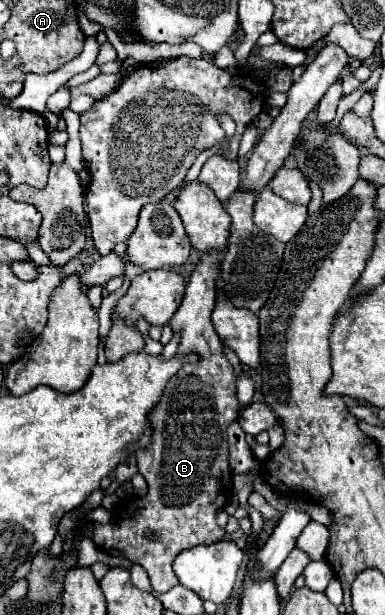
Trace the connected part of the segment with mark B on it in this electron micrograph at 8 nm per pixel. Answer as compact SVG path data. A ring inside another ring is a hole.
M210 251L200 257L200 263L196 271L192 273L188 285L186 285L186 295L182 299L182 305L170 319L170 327L174 333L180 335L180 345L176 355L188 355L196 353L200 357L198 363L186 363L166 385L160 403L150 411L148 421L152 427L152 443L146 449L136 451L136 463L140 475L148 483L148 493L144 497L132 497L122 503L122 507L116 513L116 525L110 523L94 523L92 531L92 541L110 557L124 557L130 563L142 565L150 577L152 589L156 595L162 595L170 591L174 585L178 585L176 573L172 569L174 557L190 547L202 545L202 543L216 543L226 537L226 531L218 527L216 523L216 513L222 511L222 507L228 501L228 481L230 481L230 467L228 467L228 425L236 421L238 413L242 411L242 403L236 399L236 375L232 365L222 353L222 343L212 327L210 315L214 309L216 293L216 277L218 277L218 267L220 267L222 255L218 251ZM144 529L154 529L160 537L158 539L148 539L144 535Z

